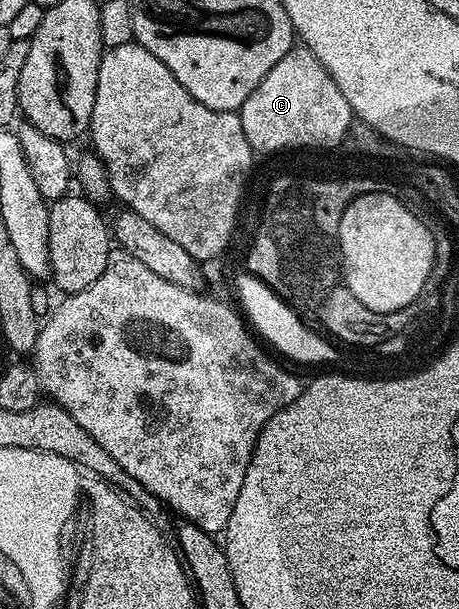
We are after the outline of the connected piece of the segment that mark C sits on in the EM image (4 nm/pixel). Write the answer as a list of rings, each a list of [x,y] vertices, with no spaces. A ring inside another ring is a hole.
[[[294,47],[282,55],[238,112],[242,131],[246,131],[252,144],[260,149],[276,149],[276,146],[297,142],[333,146],[354,120],[346,95],[338,91],[338,83],[330,79],[326,67],[318,63],[316,56],[303,47]]]

